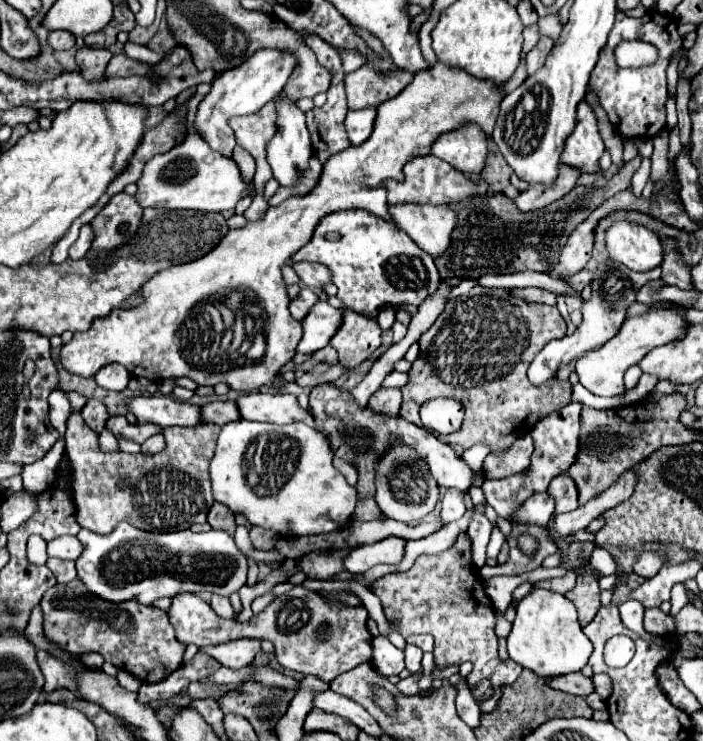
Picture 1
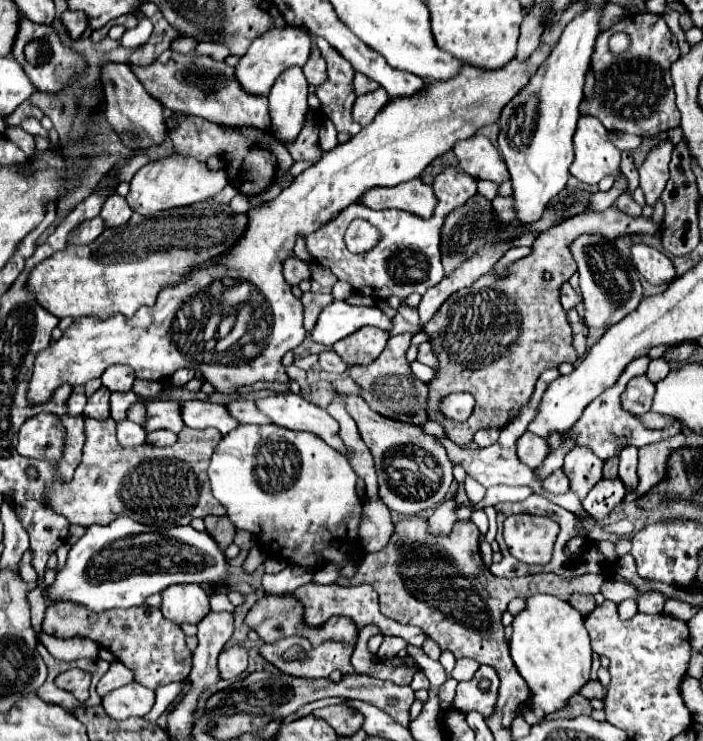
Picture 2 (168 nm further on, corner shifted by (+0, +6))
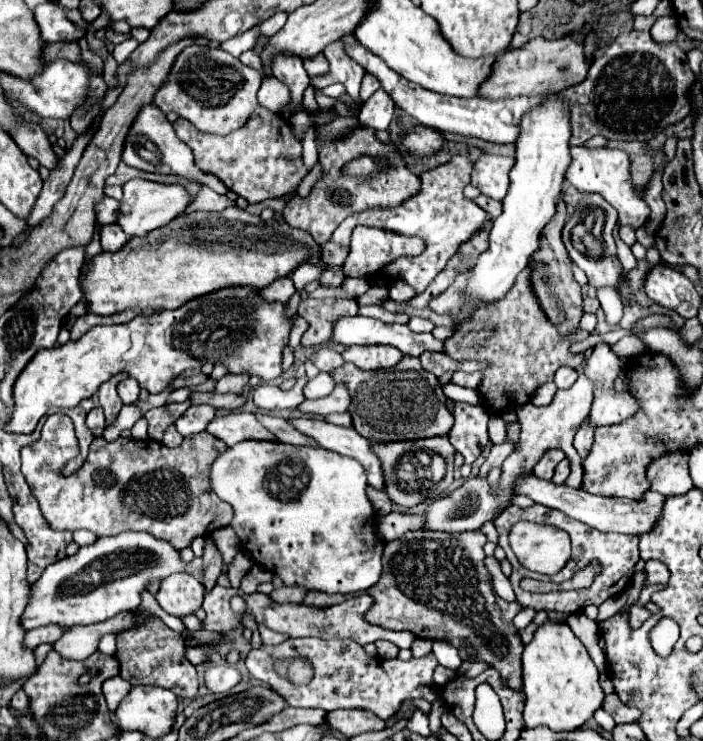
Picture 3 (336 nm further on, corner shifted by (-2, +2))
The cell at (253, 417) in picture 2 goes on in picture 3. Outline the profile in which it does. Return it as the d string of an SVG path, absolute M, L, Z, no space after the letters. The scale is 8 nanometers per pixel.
M258 413L258 421L268 431L272 431L282 443L292 443L292 445L302 445L302 447L320 447L320 445L316 445L316 441L310 441L310 437L298 433L298 429L294 429L294 425L290 425L290 421L284 421L284 419L278 419L272 415L264 415L264 413Z

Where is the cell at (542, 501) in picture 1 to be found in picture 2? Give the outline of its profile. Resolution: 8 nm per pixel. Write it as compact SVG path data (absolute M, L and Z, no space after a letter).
M562 469L554 471L544 479L544 491L546 493L566 493L568 491L568 477Z

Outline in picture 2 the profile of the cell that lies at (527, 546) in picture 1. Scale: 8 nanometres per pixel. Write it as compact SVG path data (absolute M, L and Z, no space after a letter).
M518 513L504 521L504 541L510 553L528 565L550 561L556 535L558 523L550 523L550 519L540 519L538 515Z

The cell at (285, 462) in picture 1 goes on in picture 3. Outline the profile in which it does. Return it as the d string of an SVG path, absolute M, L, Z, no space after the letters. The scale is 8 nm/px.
M240 441L234 447L228 447L228 451L224 451L212 465L210 471L210 481L212 481L212 489L214 493L232 505L234 509L234 517L230 521L230 527L236 531L242 549L254 559L254 563L258 563L260 567L272 571L274 575L278 575L284 585L288 587L304 587L310 591L324 591L324 593L358 593L358 591L366 591L372 585L378 583L380 575L382 575L382 553L384 553L384 541L380 547L380 539L374 533L374 507L366 495L366 473L362 469L362 465L350 457L342 457L334 451L328 449L314 449L314 447L296 447L296 445L284 445L284 443L270 443L270 441Z

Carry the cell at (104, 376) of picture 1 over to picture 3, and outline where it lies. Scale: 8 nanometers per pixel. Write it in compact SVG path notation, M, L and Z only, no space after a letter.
M134 377L124 379L124 381L118 385L118 395L120 395L120 399L122 399L124 405L134 403L134 401L138 399L138 395L140 395L140 385L138 385L138 381L134 381Z

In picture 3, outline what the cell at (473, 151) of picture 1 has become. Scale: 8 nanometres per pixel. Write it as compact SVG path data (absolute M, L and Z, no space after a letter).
M482 155L474 163L472 171L472 185L480 189L480 193L502 201L508 193L510 185L510 169L514 167L512 157L500 157L500 155Z

